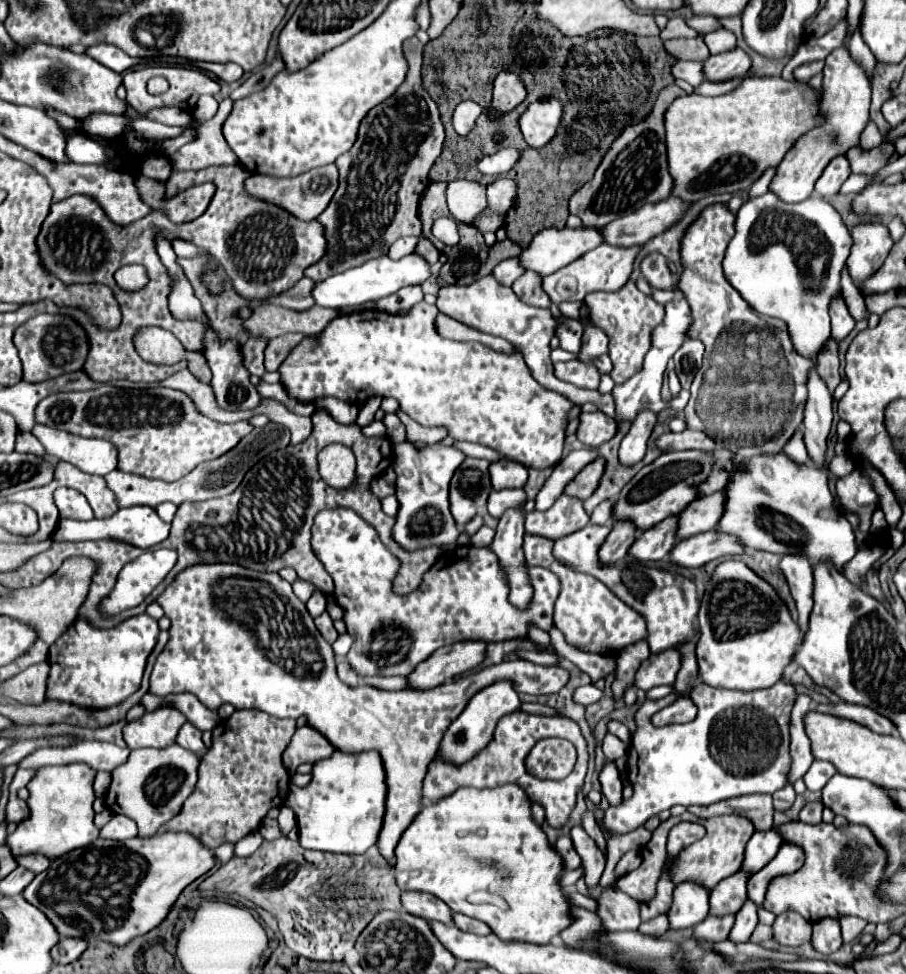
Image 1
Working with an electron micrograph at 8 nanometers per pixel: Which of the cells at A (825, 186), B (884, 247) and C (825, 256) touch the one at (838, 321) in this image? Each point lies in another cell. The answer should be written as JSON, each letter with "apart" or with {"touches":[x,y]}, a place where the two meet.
{"A":"apart","B":"apart","C":{"touches":[829,314]}}

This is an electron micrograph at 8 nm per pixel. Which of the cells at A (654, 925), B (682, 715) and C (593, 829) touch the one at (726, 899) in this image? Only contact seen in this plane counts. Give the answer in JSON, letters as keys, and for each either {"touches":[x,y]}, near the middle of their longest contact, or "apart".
{"A":"apart","B":"apart","C":"apart"}

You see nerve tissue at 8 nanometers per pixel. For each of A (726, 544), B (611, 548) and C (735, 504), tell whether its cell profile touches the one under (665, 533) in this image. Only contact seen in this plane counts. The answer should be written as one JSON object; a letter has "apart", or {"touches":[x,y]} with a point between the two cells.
{"A":{"touches":[673,548]},"B":{"touches":[632,543]},"C":"apart"}

